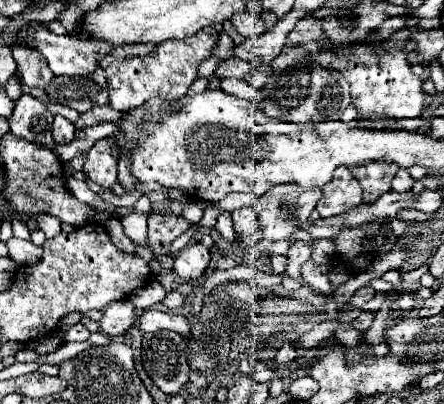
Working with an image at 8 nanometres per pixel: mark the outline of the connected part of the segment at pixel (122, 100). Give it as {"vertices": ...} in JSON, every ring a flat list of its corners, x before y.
{"vertices":[[209,26,185,40,163,42,153,52,141,58,113,58,111,54,107,54,99,62,99,66,105,70,105,78,109,86,109,106,119,112,129,112,155,96,169,100,181,98,183,94,187,94,189,86,199,78,197,68,203,60,207,60,213,54,217,40,219,40,219,32]]}

